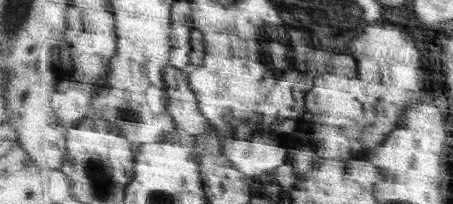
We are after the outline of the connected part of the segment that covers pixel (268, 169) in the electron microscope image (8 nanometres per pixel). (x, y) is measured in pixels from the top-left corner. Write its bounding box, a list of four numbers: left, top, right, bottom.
[223,136,290,179]

